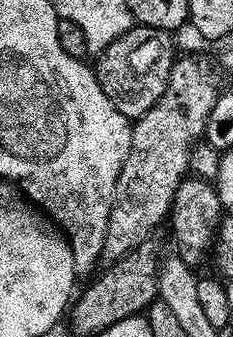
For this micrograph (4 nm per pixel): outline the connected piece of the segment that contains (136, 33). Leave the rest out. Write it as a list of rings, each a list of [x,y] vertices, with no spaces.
[[[134,25],[127,33],[115,37],[115,41],[111,41],[111,45],[96,56],[95,74],[99,85],[103,93],[107,93],[111,105],[115,105],[123,117],[135,121],[147,113],[147,109],[151,109],[159,97],[163,97],[163,89],[167,89],[175,62],[173,39],[170,32]]]

